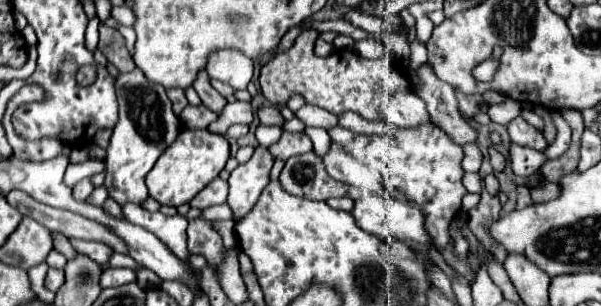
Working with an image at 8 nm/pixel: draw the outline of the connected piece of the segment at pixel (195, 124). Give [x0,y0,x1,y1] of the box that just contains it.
[181,106,215,130]

